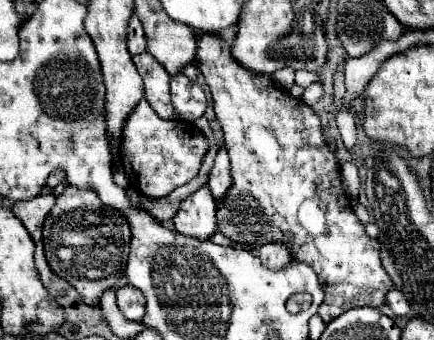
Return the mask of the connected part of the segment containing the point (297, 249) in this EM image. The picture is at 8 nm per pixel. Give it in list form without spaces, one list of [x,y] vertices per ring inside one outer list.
[[[202,33],[198,39],[196,63],[210,87],[216,119],[224,131],[224,143],[232,163],[234,185],[226,199],[218,205],[218,231],[232,239],[234,247],[260,249],[266,243],[280,241],[290,247],[292,257],[310,265],[316,275],[326,279],[326,297],[318,315],[330,323],[338,315],[354,307],[380,307],[394,283],[380,263],[380,243],[370,239],[364,225],[354,215],[352,203],[342,187],[340,165],[322,137],[320,119],[310,107],[274,85],[270,75],[258,75],[244,69],[232,55],[230,45],[218,33]]]

